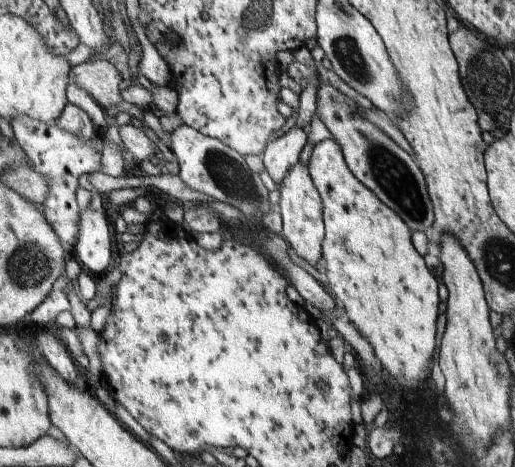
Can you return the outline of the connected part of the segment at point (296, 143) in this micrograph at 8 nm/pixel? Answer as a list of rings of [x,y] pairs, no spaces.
[[[292,127],[266,146],[262,158],[264,166],[278,188],[281,187],[285,175],[299,160],[299,154],[307,144],[307,136],[302,128]]]

